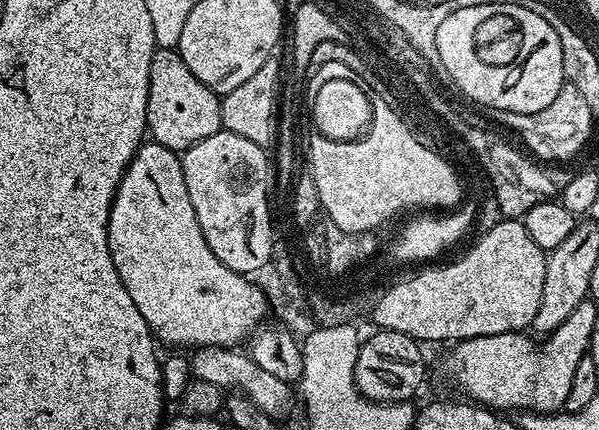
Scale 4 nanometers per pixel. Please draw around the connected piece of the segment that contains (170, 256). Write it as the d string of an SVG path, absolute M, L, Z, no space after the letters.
M144 141L123 173L111 205L109 244L113 268L117 268L121 284L125 284L125 292L129 292L133 304L137 304L137 312L145 316L145 324L149 324L156 339L162 345L164 342L171 346L167 348L235 348L266 319L263 317L267 314L267 298L262 288L254 286L248 275L225 268L225 264L213 256L213 248L205 244L205 232L201 232L201 224L197 224L197 212L193 212L193 203L189 201L189 188L185 188L180 155L159 142Z

